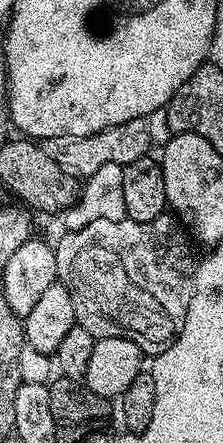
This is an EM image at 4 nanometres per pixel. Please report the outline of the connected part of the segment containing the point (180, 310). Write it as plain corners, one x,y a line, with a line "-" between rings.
164,215
149,223
126,219
98,221
62,236
53,245
57,281
69,291
69,299
73,299
75,323
96,339
120,337
132,340
144,355
164,353
183,329
197,264
196,258
191,258
192,242
184,226
174,216

